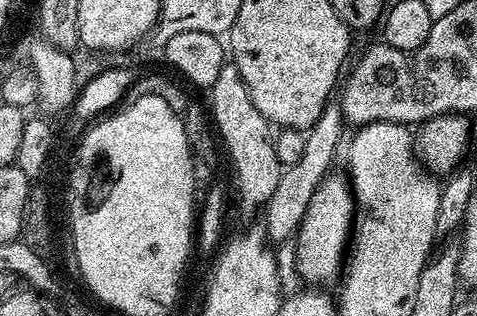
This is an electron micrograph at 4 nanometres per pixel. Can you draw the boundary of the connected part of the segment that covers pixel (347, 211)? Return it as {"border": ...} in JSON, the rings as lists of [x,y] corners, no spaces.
{"border":[[[334,173],[318,184],[297,229],[296,271],[303,280],[306,278],[315,279],[318,283],[330,283],[343,274],[344,256],[347,254],[352,228],[356,222],[356,204],[351,184],[343,176],[342,179]]]}

